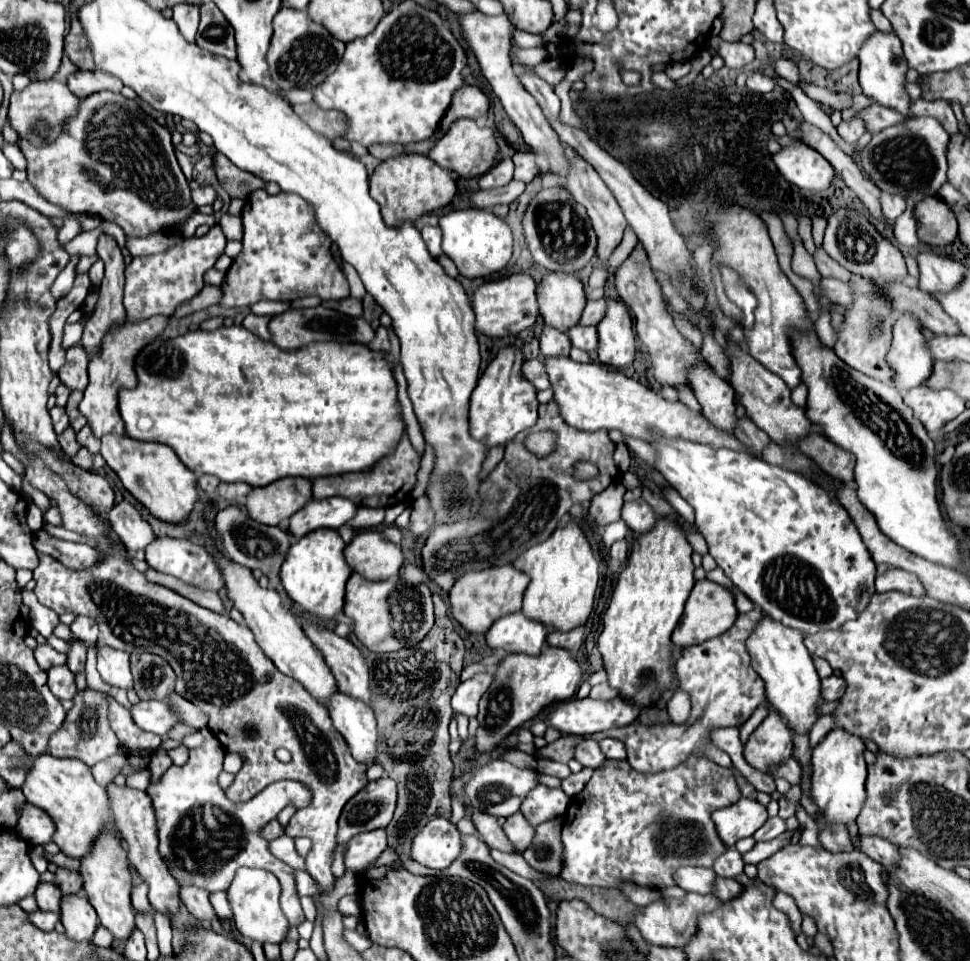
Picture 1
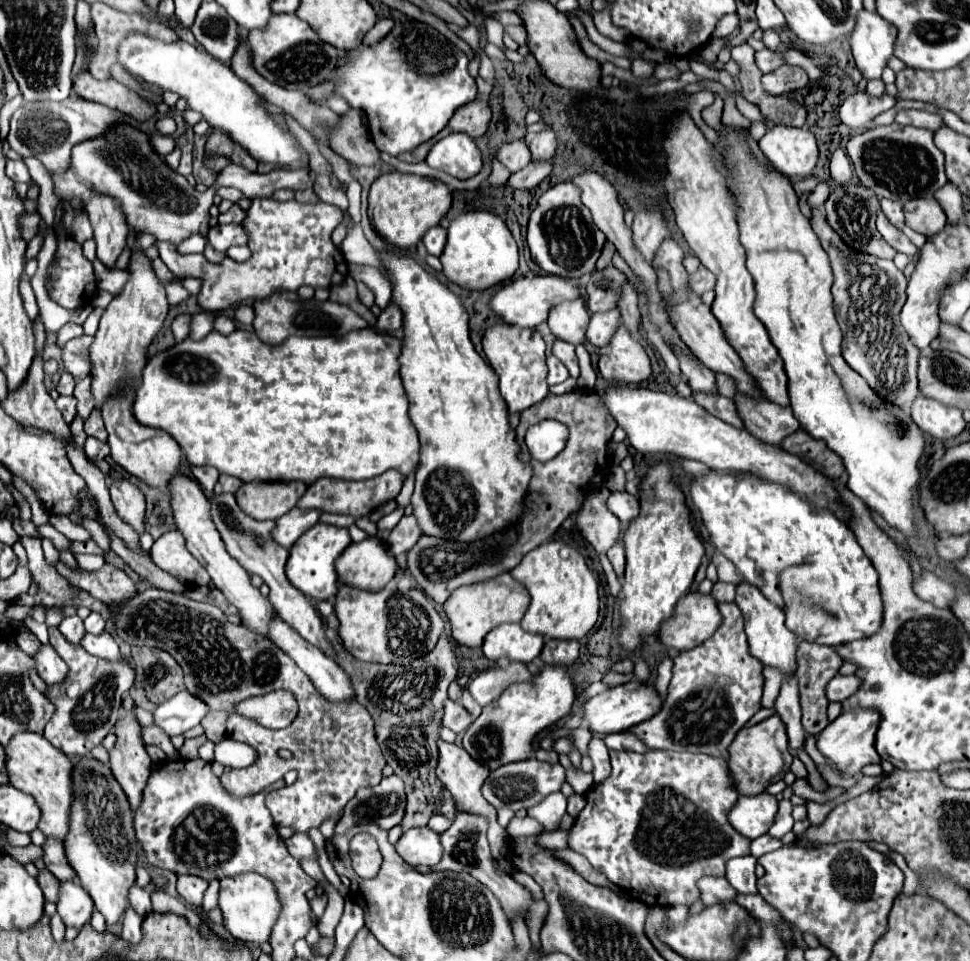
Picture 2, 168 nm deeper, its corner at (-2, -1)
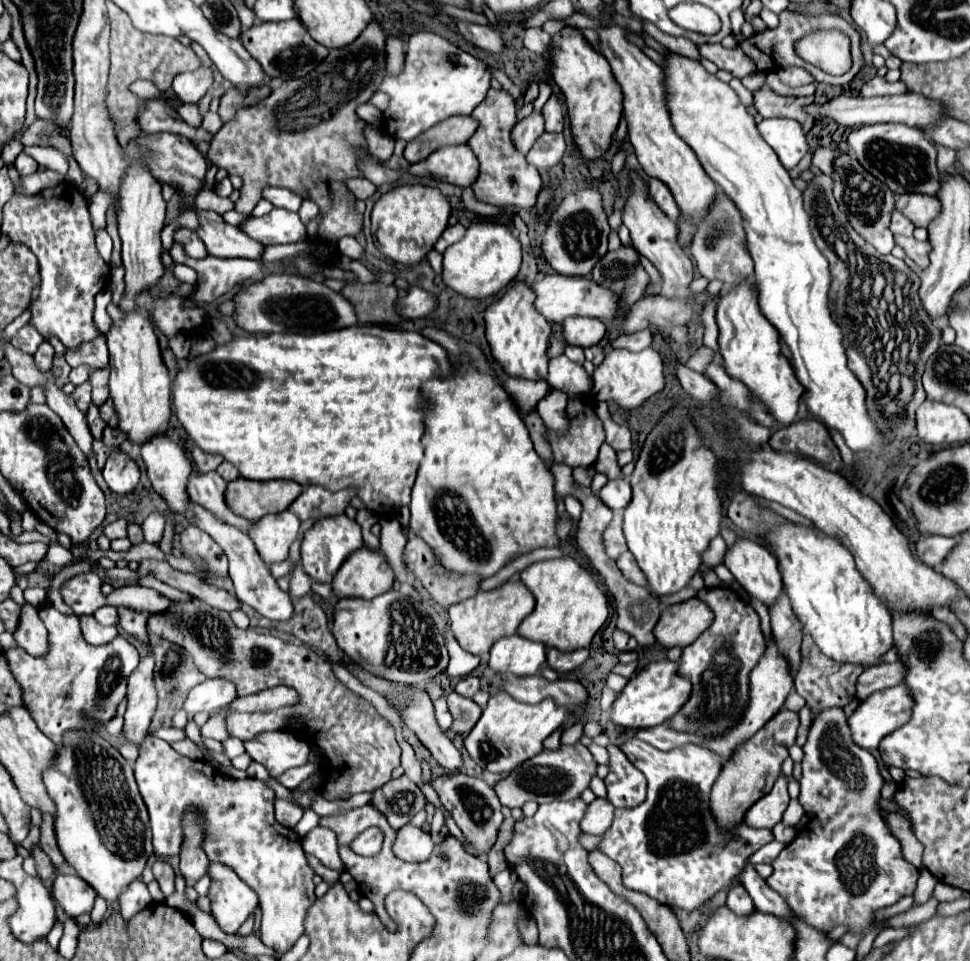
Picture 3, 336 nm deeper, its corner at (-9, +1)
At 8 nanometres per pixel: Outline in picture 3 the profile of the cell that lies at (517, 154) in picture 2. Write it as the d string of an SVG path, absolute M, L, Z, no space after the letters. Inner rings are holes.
M533 112L527 118L523 118L521 122L517 122L517 126L513 128L513 142L517 144L517 150L521 152L529 152L529 146L533 146L533 142L537 140L537 136L543 132L543 114L541 112Z

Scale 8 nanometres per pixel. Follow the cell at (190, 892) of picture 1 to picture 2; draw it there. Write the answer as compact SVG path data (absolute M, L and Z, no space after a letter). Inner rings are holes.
M178 876L178 894L192 906L192 908L202 908L202 898L208 888L208 882L202 878L194 876Z

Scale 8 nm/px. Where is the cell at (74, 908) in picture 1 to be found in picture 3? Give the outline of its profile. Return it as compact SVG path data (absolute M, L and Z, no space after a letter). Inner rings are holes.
M57 874L53 880L53 898L71 918L91 912L95 896L97 892L77 874Z

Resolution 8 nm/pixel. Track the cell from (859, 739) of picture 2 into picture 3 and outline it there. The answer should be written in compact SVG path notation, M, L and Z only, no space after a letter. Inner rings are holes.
M899 684L899 686L893 686L893 688L885 688L885 690L873 692L871 696L867 696L859 704L859 708L849 718L849 728L853 732L853 740L857 740L857 744L861 748L873 752L887 734L891 734L893 730L905 726L905 722L911 718L913 706L915 706L915 700L913 700L909 688L905 688L905 684Z

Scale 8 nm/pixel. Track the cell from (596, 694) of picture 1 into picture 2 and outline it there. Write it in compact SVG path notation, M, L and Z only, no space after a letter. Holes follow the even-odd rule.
M608 672L604 678L602 678L602 682L608 686L608 688L614 688L614 686L618 686L618 684L626 684L626 682L630 682L632 680L632 674L616 674L616 672Z

